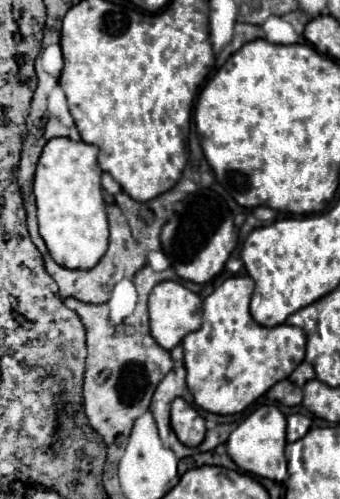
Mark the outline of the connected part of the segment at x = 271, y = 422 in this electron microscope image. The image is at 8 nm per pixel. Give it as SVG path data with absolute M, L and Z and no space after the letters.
M261 405L255 409L227 439L227 455L235 461L235 465L257 477L265 477L271 481L287 479L287 461L285 461L285 415L275 405Z

